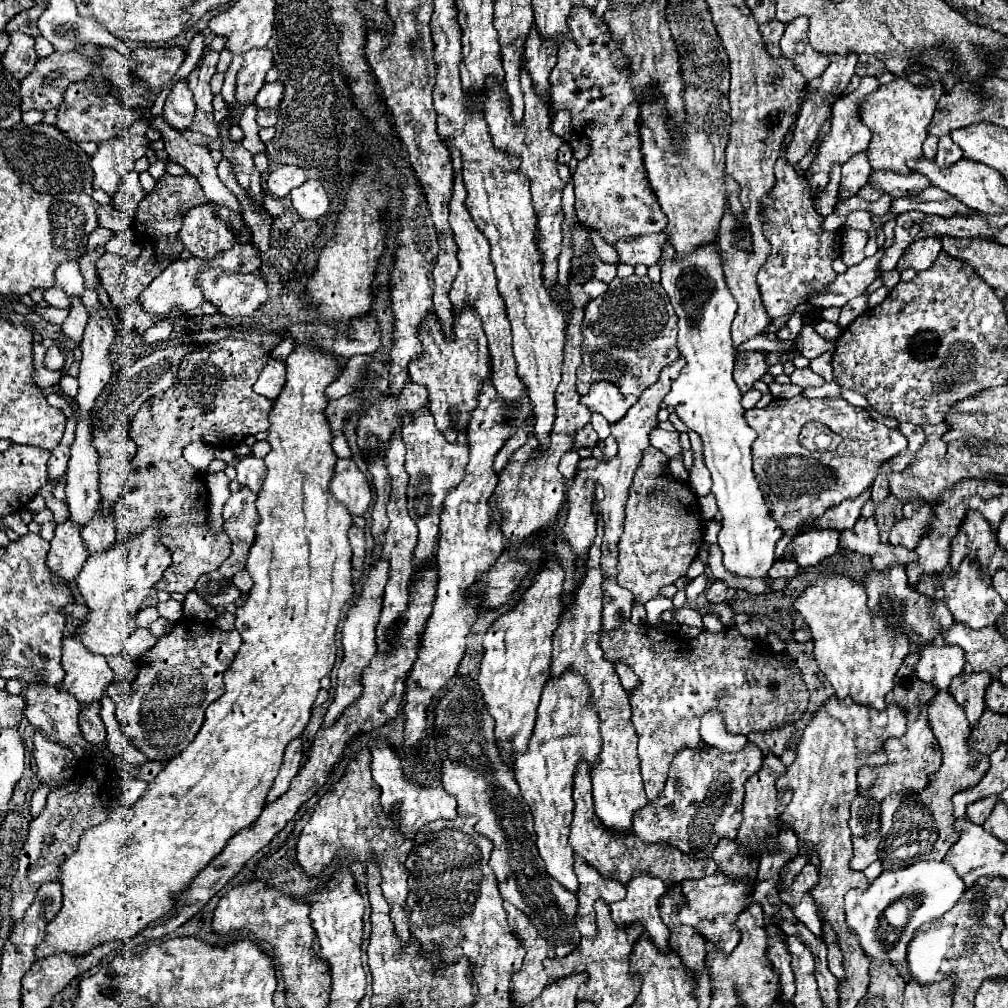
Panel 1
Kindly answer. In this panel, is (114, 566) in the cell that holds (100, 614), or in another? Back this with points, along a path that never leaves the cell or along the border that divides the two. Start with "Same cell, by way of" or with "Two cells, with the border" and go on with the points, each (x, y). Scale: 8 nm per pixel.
Same cell, by way of (112, 590)

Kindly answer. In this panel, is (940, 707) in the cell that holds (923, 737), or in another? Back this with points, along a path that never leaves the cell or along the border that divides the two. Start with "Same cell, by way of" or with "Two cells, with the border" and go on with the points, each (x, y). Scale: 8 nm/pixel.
Two cells, with the border (938, 691), (933, 701), (928, 705), (928, 723), (941, 747), (942, 753)

